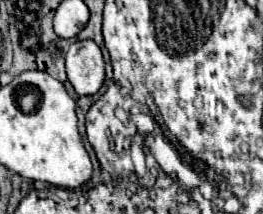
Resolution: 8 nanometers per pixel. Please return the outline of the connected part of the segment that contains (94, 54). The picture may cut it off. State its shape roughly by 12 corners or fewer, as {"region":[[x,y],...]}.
{"region":[[77,39],[65,55],[67,77],[79,95],[105,81],[101,49]]}

